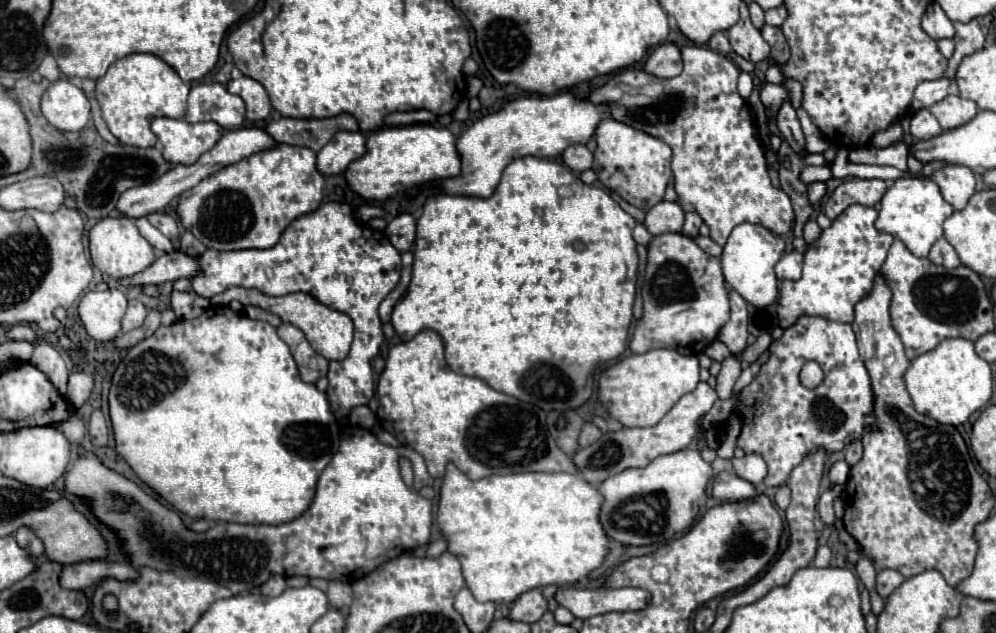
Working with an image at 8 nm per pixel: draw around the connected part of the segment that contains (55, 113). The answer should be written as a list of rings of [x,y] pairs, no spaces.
[[[69,79],[49,85],[41,97],[41,111],[47,121],[61,131],[81,131],[89,121],[89,99]]]

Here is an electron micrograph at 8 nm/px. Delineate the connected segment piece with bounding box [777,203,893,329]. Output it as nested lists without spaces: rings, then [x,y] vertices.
[[[857,203],[847,207],[831,227],[823,229],[819,239],[805,251],[803,275],[797,281],[781,281],[777,313],[783,329],[791,327],[803,315],[821,315],[831,321],[853,323],[853,307],[867,297],[873,289],[873,281],[887,257],[893,243],[889,233],[875,229],[877,211],[873,207],[859,207]]]

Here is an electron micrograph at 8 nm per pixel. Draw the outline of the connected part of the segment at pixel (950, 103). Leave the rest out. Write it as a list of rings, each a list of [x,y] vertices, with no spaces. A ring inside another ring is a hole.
[[[947,95],[947,99],[935,103],[929,111],[937,117],[941,129],[949,131],[971,121],[977,115],[977,105],[959,95]]]

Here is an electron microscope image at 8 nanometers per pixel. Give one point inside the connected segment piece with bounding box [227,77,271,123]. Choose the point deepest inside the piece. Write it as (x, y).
(252, 92)

